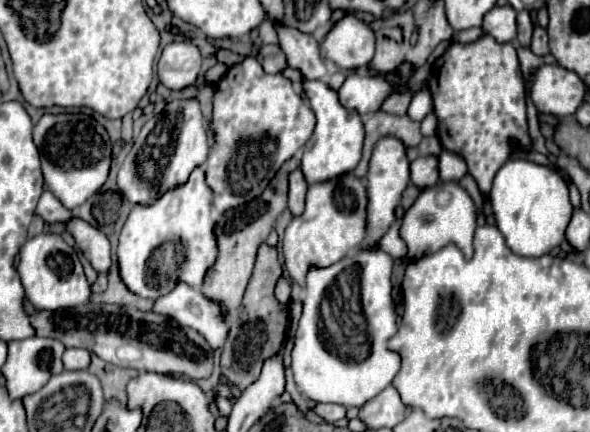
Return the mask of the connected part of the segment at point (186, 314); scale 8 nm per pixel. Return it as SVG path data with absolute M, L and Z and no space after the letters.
M179 282L169 294L157 298L153 312L171 316L179 324L197 330L213 350L221 348L227 338L227 324L223 320L221 304L207 300L199 290L183 282Z

